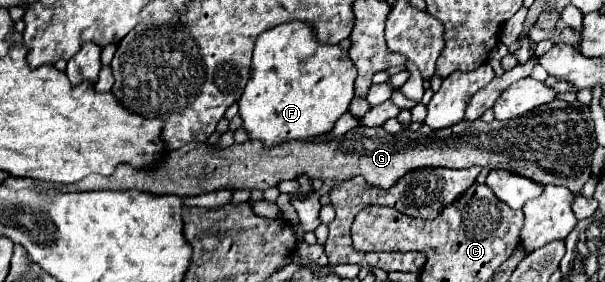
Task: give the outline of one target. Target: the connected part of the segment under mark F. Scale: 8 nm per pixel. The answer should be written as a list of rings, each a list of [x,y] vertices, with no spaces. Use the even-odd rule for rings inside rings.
[[[304,23],[276,25],[264,31],[254,47],[250,79],[238,101],[242,129],[266,147],[324,135],[348,111],[354,81],[356,67],[338,45],[318,43],[314,31]]]

